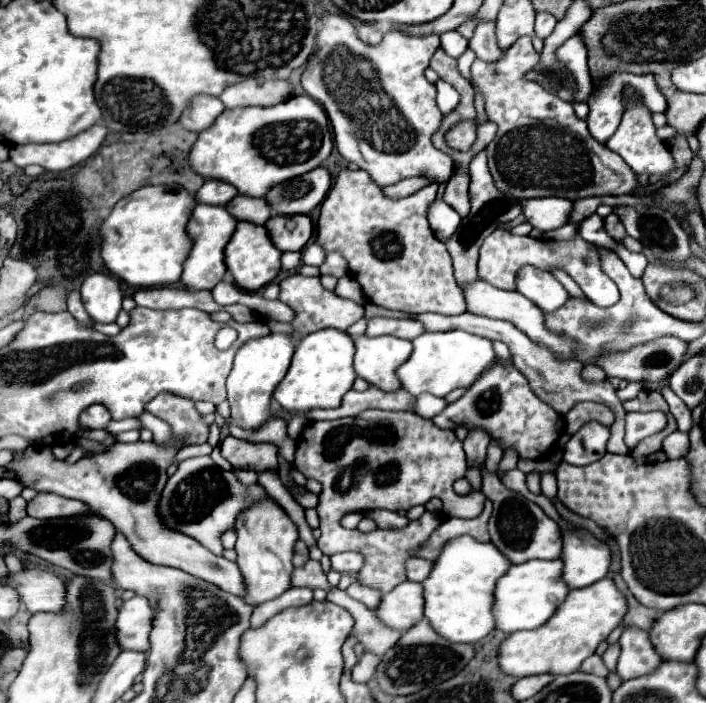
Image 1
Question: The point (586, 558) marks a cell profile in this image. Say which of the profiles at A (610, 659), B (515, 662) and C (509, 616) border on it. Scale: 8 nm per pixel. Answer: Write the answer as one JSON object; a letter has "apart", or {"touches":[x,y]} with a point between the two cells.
{"A":"apart","B":{"touches":[589,585]},"C":{"touches":[562,573]}}

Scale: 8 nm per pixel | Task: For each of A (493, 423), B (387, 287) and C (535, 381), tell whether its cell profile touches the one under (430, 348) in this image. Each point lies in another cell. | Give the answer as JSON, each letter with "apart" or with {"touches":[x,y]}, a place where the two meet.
{"A":{"touches":[482,375]},"B":"apart","C":{"touches":[464,330]}}

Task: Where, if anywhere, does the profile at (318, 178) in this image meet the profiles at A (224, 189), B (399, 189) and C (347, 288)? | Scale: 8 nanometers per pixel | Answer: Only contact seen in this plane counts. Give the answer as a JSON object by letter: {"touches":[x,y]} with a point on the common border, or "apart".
{"A":"apart","B":"apart","C":"apart"}

